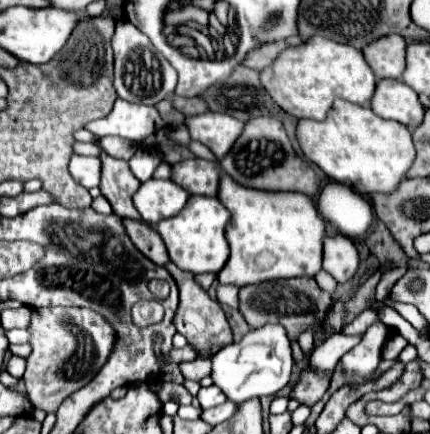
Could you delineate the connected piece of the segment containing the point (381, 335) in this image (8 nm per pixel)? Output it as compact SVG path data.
M380 322L369 327L369 331L365 331L365 337L361 339L361 343L355 345L351 351L347 351L341 357L345 371L371 375L381 361L383 345L392 332L392 328Z

